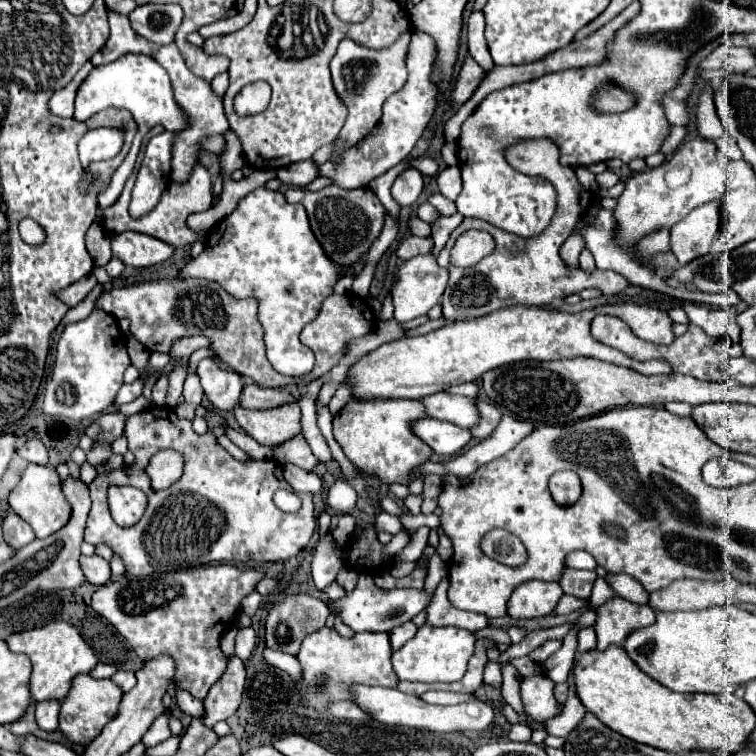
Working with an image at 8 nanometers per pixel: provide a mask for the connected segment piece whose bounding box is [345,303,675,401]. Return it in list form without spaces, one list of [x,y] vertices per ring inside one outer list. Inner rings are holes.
[[[601,305],[579,313],[557,313],[545,311],[543,307],[509,307],[501,311],[493,311],[479,319],[467,319],[451,323],[443,329],[431,331],[419,337],[405,337],[399,341],[385,343],[361,359],[357,359],[345,383],[351,387],[351,397],[357,401],[375,401],[375,399],[419,399],[439,391],[445,391],[451,385],[469,383],[479,379],[485,371],[495,367],[515,363],[515,361],[553,361],[567,357],[593,357],[599,361],[609,361],[615,365],[623,365],[635,369],[643,375],[671,374],[671,369],[665,361],[649,361],[641,363],[627,357],[623,351],[599,345],[591,335],[591,321],[595,315],[613,315],[623,319],[637,337],[657,343],[669,345],[675,335],[671,331],[671,319],[667,311],[649,307],[649,305]]]

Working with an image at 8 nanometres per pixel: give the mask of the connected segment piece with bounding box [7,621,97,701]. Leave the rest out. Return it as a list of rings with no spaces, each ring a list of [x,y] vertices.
[[[53,621],[43,627],[13,633],[13,635],[9,635],[7,645],[11,651],[25,653],[31,659],[33,673],[31,673],[31,681],[29,681],[29,691],[35,701],[45,701],[45,699],[61,701],[69,691],[71,679],[77,673],[89,673],[97,663],[93,649],[83,641],[79,631],[65,621]]]

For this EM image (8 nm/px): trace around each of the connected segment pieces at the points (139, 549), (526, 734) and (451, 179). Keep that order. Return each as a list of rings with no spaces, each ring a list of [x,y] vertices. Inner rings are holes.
[[[151,407],[127,417],[123,435],[127,437],[131,453],[135,453],[135,467],[129,471],[119,469],[119,473],[111,475],[99,475],[89,485],[93,507],[85,527],[85,541],[91,545],[111,545],[125,561],[127,573],[145,577],[155,571],[177,571],[215,561],[287,561],[307,547],[317,525],[313,501],[311,495],[303,493],[303,505],[297,513],[285,513],[273,503],[275,491],[293,491],[285,481],[279,463],[271,459],[239,463],[217,443],[217,437],[211,431],[197,435],[189,419],[181,419],[175,411],[161,407]],[[165,449],[181,453],[185,467],[179,481],[169,489],[155,491],[143,469],[155,453]],[[109,485],[147,489],[147,511],[135,525],[119,527],[113,523],[105,501]]]
[[[515,723],[511,727],[511,731],[509,731],[509,739],[513,739],[513,741],[529,741],[531,739],[531,733],[533,733],[533,729],[529,725]]]
[[[448,166],[437,175],[437,185],[441,195],[445,195],[447,199],[455,201],[457,195],[462,191],[462,177],[460,167]],[[453,187],[453,189],[451,189]]]

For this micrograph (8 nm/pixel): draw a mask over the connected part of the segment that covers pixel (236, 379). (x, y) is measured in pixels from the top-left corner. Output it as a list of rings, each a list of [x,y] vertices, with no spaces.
[[[203,359],[197,367],[197,375],[207,399],[217,411],[227,413],[241,407],[241,393],[245,383],[237,373],[219,369],[213,359]]]

